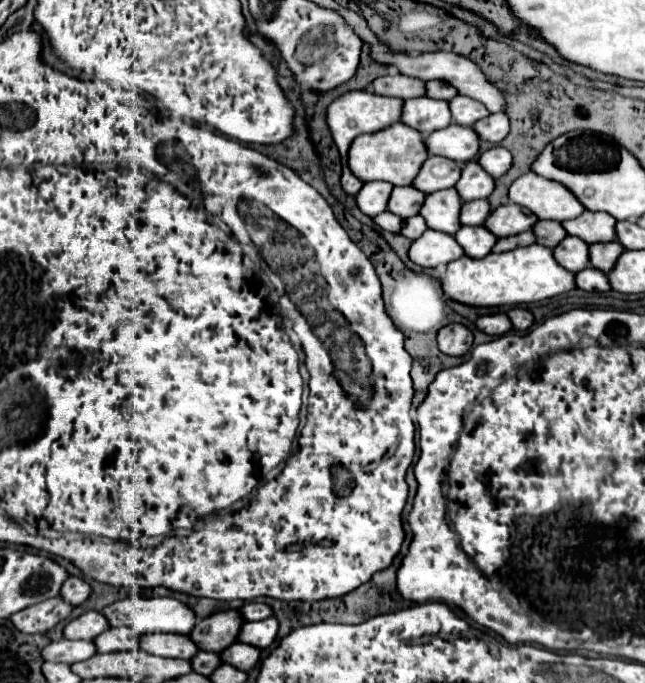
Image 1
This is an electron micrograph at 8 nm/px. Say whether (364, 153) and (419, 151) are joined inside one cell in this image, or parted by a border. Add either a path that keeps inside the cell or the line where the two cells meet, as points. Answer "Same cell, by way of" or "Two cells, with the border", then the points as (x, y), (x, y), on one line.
Same cell, by way of (392, 146)

